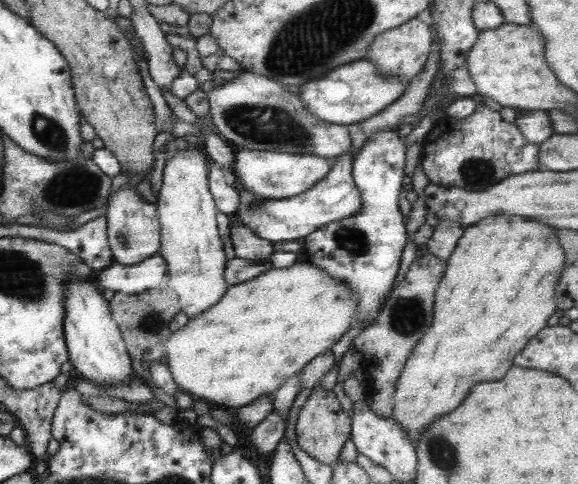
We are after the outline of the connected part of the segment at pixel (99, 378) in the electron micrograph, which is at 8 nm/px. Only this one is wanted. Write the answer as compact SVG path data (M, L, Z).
M68 276L64 284L63 305L66 314L63 319L63 332L69 363L74 367L80 379L94 387L116 387L121 383L130 383L132 362L124 350L124 342L116 324L110 318L108 302L90 282L76 282L74 276Z

